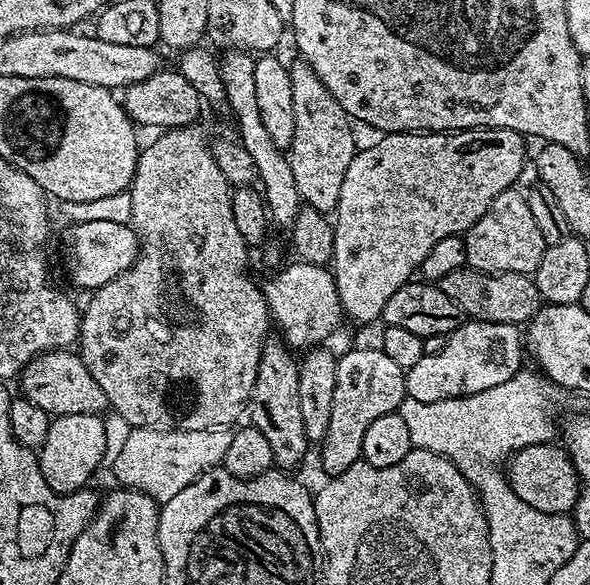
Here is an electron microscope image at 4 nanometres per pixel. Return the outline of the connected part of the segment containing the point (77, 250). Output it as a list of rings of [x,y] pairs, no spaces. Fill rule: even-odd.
[[[87,219],[84,223],[75,223],[67,231],[63,239],[63,259],[67,262],[67,275],[79,287],[94,289],[113,281],[125,269],[129,269],[135,263],[139,255],[139,241],[135,237],[135,231],[126,222],[118,223],[115,219]]]

